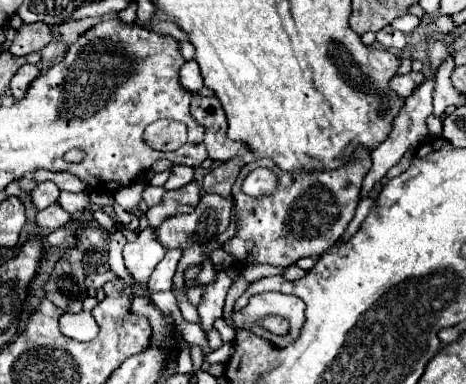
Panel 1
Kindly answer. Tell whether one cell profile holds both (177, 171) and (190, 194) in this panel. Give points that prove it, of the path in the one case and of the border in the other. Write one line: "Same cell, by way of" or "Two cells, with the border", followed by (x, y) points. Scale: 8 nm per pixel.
Two cells, with the border (167, 191), (177, 190), (178, 188), (182, 188), (182, 186), (186, 186), (186, 184), (190, 184), (190, 182), (193, 181)

